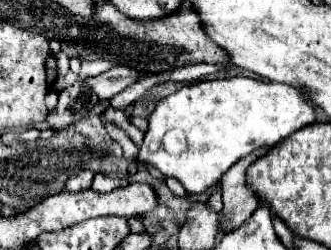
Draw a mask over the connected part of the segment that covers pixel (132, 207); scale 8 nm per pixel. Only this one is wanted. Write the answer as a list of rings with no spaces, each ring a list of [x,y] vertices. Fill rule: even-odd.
[[[129,183],[127,187],[119,187],[113,189],[111,193],[95,193],[93,189],[85,189],[85,191],[77,191],[77,193],[69,193],[69,191],[61,191],[49,199],[45,199],[43,203],[59,203],[59,229],[69,227],[69,219],[71,225],[77,225],[81,221],[87,221],[91,217],[99,217],[99,215],[121,215],[121,217],[135,217],[147,211],[153,211],[159,205],[159,197],[153,191],[151,185],[147,183]]]

